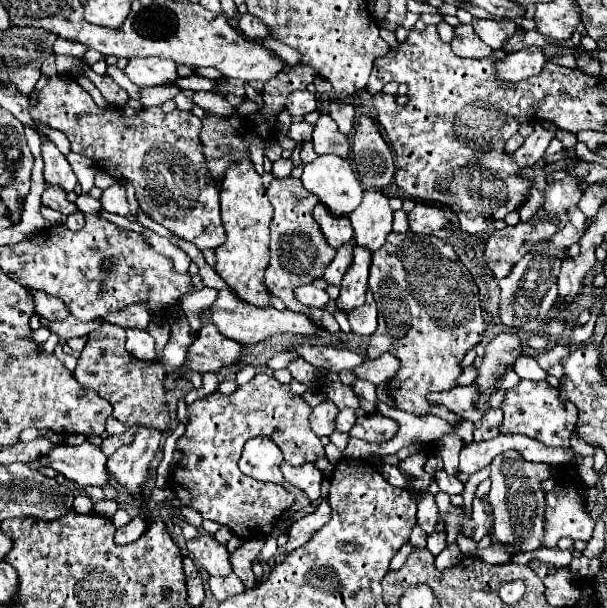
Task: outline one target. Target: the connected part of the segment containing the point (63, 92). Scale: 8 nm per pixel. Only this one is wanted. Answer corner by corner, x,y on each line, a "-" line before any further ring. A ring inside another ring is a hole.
57,74
39,92
39,104
31,110
31,116
61,130
69,138
73,152
95,160
115,180
133,184
139,192
141,210
151,220
199,246
199,250
223,244
225,228
219,214
219,184
209,174
199,138
201,120
195,114
177,108
165,114
155,106
127,116
117,106
99,108
73,76

